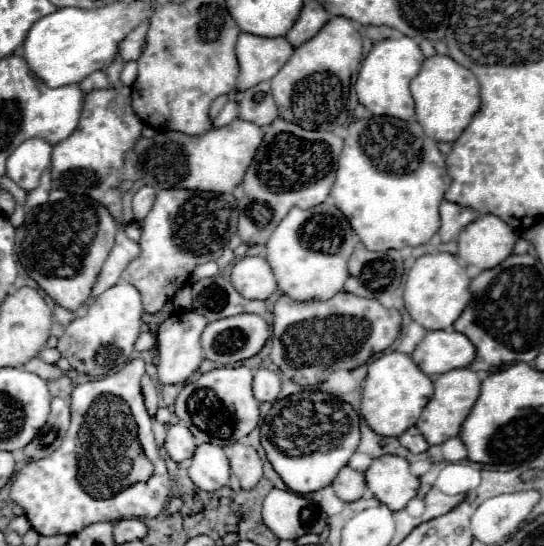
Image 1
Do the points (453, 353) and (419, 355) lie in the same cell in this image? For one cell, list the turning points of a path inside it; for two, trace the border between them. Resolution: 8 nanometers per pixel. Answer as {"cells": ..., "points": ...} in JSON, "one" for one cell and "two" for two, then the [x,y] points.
{"cells":"one","points":[[434,349]]}

